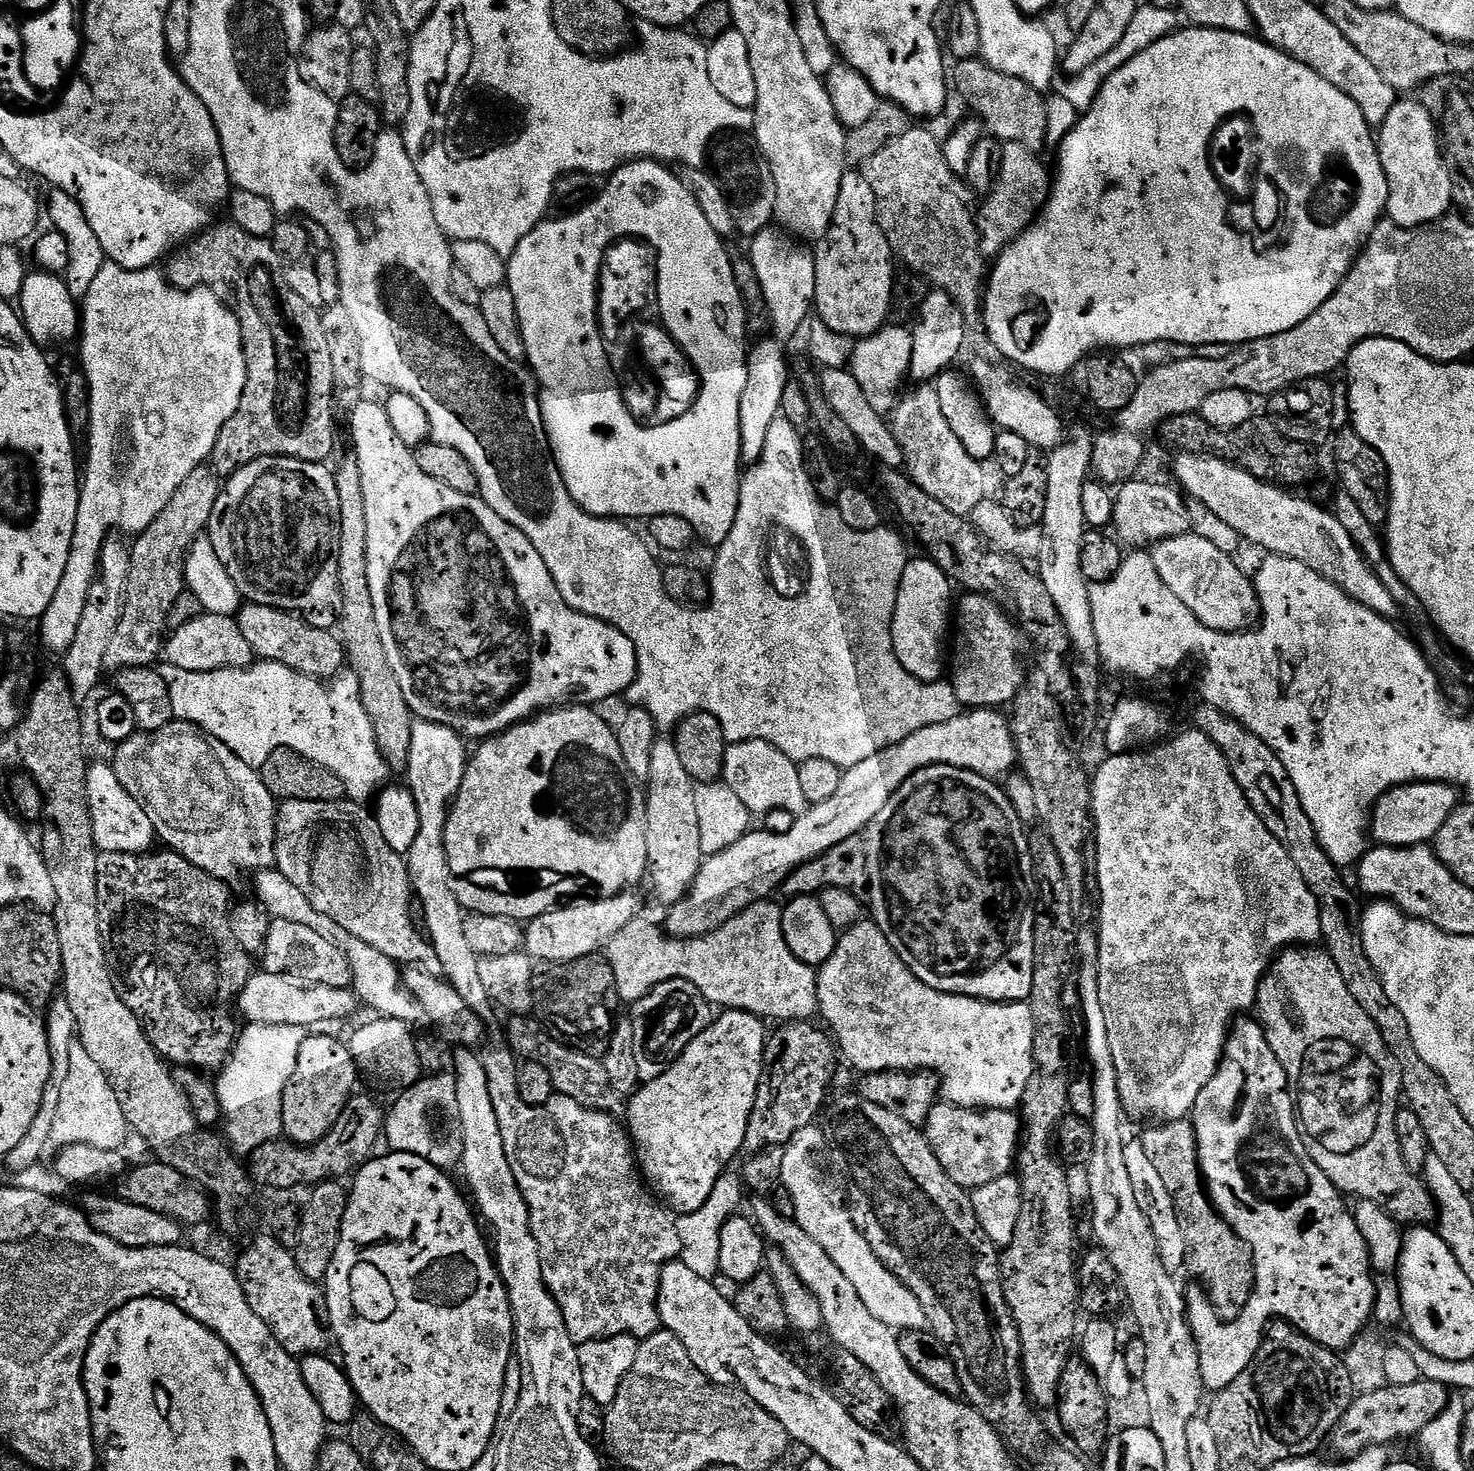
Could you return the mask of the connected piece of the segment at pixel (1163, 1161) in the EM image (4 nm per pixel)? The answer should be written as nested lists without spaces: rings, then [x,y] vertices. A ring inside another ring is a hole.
[[[1185,1118],[1145,1128],[1148,1129],[1139,1137],[1145,1148],[1144,1160],[1153,1163],[1157,1180],[1172,1199],[1172,1208],[1187,1244],[1187,1267],[1192,1267],[1193,1274],[1197,1276],[1195,1279],[1202,1285],[1219,1315],[1233,1318],[1246,1306],[1255,1286],[1255,1262],[1247,1242],[1212,1207],[1200,1170],[1195,1123]]]

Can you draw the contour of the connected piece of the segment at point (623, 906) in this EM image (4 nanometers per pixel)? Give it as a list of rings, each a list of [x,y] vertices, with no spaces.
[[[629,890],[620,892],[617,896],[580,898],[536,916],[527,921],[523,951],[531,956],[533,961],[540,963],[541,960],[541,965],[544,966],[569,964],[587,956],[596,956],[599,948],[600,951],[607,949],[618,932],[641,915],[640,900],[636,894],[635,891]]]

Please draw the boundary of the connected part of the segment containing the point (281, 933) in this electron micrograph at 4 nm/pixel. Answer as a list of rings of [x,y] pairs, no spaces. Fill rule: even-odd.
[[[272,920],[268,937],[262,953],[263,971],[270,974],[286,976],[305,986],[334,986],[335,988],[352,987],[352,971],[350,962],[344,957],[344,951],[332,940],[322,938],[322,934],[314,934],[310,926],[302,926],[298,922]],[[282,952],[284,952],[284,970],[282,970]]]

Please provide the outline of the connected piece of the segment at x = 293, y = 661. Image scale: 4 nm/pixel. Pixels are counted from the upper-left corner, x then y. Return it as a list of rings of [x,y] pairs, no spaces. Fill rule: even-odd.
[[[248,602],[236,613],[234,619],[242,630],[242,638],[250,642],[253,653],[260,660],[273,660],[285,664],[295,672],[313,676],[321,682],[327,681],[329,679],[327,676],[339,677],[340,667],[345,667],[346,653],[343,643],[329,629],[315,628],[313,624],[308,624],[303,618],[291,612]]]

